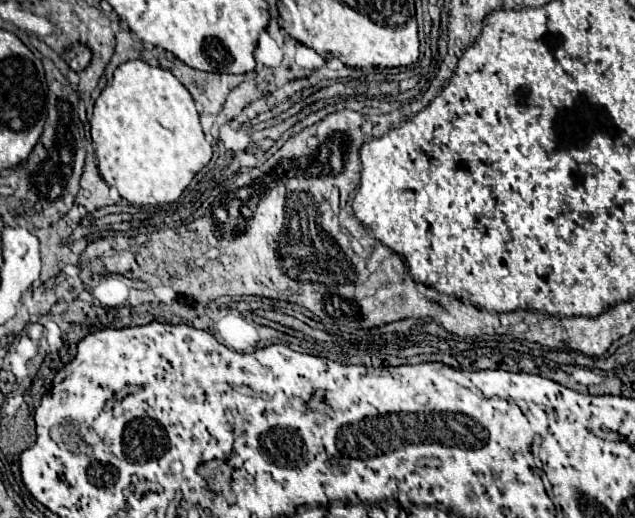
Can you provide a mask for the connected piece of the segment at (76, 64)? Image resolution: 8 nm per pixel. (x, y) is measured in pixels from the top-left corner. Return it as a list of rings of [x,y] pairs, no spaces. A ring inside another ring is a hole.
[[[75,42],[75,44],[71,44],[71,46],[65,50],[65,60],[67,60],[67,64],[69,64],[75,72],[81,72],[81,70],[85,70],[85,68],[89,66],[89,62],[91,62],[91,50],[89,50],[89,46],[83,44],[83,42]]]

